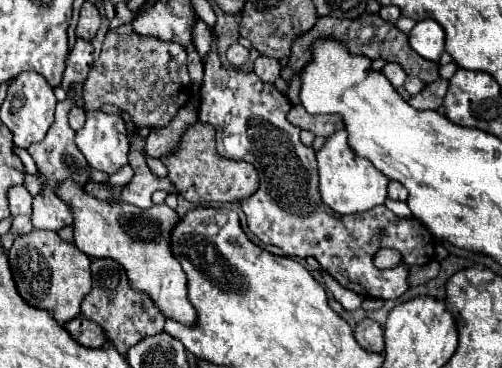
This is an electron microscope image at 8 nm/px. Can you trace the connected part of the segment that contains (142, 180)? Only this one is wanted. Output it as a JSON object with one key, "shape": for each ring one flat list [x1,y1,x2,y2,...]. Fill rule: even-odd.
{"shape":[[124,114,124,122,128,126,128,130,134,132,134,142,132,142,132,152,130,152,130,166,134,168,134,178,120,188,120,194,118,196,112,196,110,202,112,204,134,204,142,210,150,208,152,206,152,192,156,192,158,188,160,190,166,190,166,192,176,192,174,186,170,186,168,178,158,178,150,172,150,168,146,166,146,160,144,160,144,140,136,138,136,126,132,124,130,116],[136,158,142,158,142,160,136,160]]}

